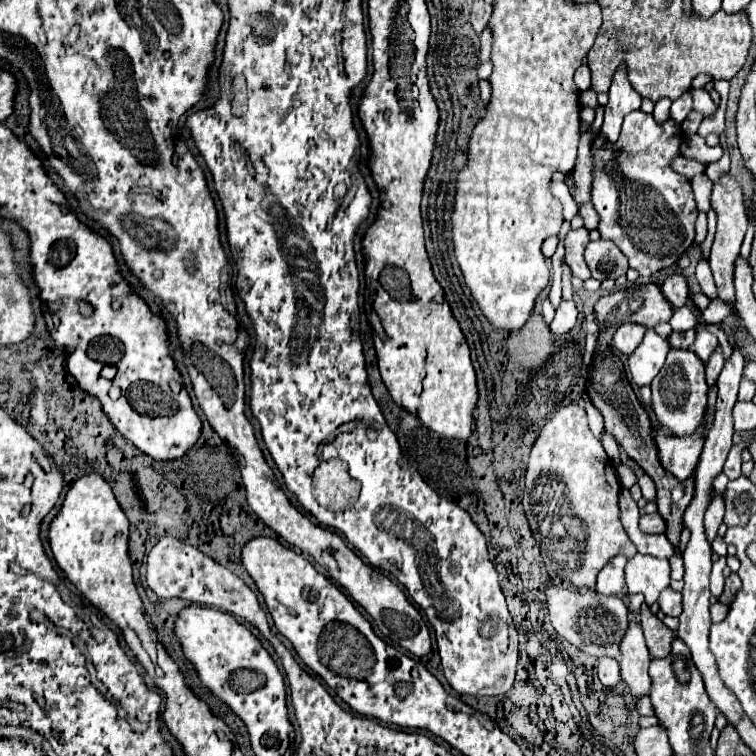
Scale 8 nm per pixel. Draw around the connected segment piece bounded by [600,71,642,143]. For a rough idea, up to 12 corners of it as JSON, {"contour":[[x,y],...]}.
{"contour":[[626,71],[614,75],[600,129],[610,143],[620,135],[624,115],[640,109],[642,97]]}

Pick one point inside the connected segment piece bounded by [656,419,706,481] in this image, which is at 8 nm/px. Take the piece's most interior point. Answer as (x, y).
(679, 455)

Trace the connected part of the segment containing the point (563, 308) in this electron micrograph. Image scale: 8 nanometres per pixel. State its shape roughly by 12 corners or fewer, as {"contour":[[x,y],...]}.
{"contour":[[562,301],[550,325],[554,335],[564,335],[576,325],[574,301]]}

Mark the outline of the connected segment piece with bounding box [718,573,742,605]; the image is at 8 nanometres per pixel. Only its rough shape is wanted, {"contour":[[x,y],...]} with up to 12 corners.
{"contour":[[732,573],[724,591],[718,597],[720,603],[730,605],[742,587],[740,577]]}

